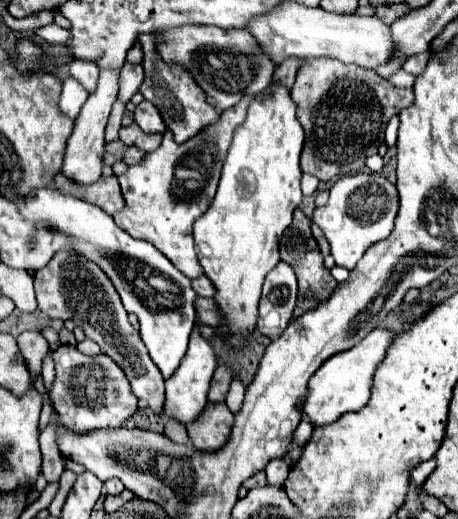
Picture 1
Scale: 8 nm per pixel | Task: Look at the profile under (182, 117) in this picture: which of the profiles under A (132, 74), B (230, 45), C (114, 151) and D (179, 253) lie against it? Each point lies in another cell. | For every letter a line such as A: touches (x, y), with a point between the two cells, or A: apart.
A: touches (143, 77)
B: touches (179, 64)
C: apart
D: touches (194, 134)

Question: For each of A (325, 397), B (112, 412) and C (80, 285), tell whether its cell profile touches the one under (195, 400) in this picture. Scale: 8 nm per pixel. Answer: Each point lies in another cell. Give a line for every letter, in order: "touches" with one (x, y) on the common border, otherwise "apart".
A: apart
B: apart
C: touches (164, 396)

